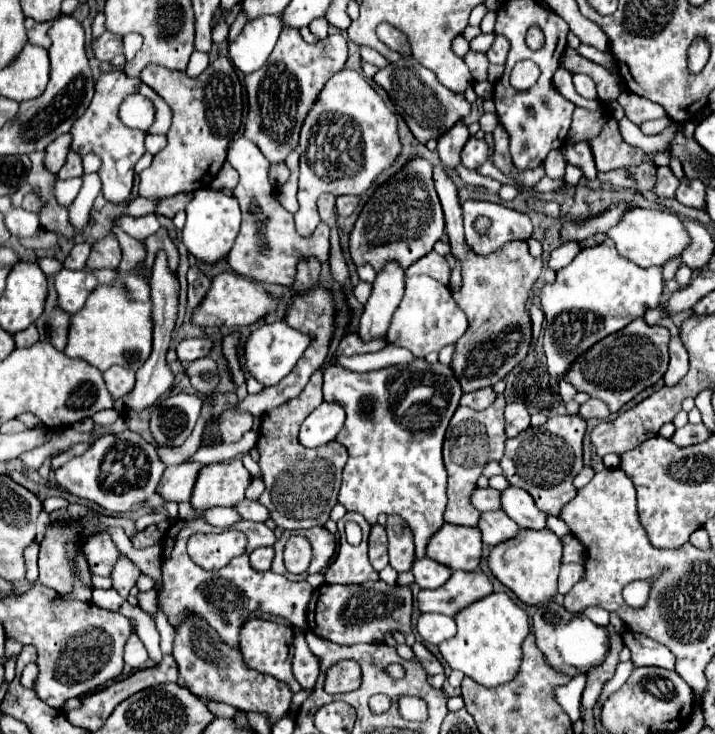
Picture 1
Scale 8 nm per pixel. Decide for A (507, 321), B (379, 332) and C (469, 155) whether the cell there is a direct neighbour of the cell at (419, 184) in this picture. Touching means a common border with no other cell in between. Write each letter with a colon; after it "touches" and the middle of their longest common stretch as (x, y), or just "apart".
A: touches (438, 199)
B: touches (390, 263)
C: apart

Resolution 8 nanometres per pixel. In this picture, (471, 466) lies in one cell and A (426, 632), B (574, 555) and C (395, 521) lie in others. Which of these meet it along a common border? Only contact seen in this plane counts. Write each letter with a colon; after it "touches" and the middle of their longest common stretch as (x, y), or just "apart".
A: apart
B: apart
C: apart

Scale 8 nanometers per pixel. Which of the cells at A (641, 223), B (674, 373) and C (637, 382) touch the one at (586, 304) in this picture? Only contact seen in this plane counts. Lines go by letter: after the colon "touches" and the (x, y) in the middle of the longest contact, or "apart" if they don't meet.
A: touches (629, 259)
B: apart
C: touches (597, 341)

